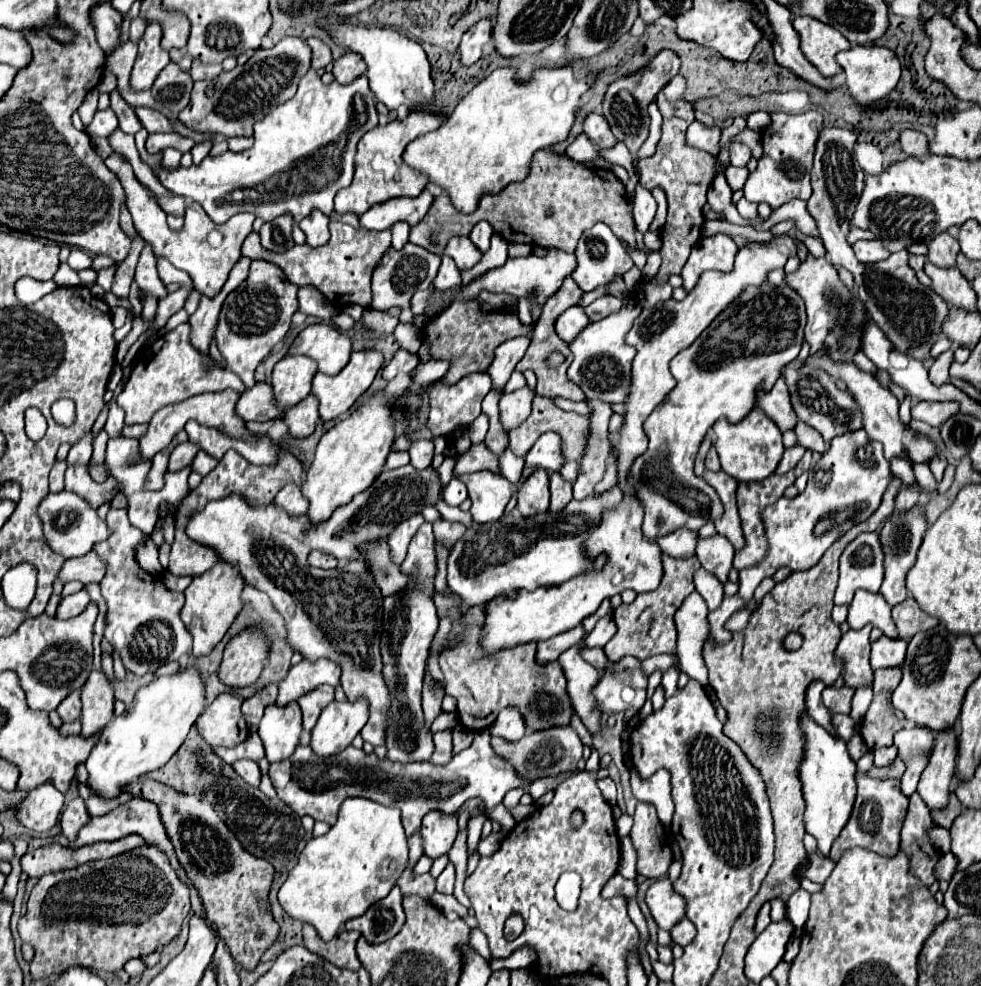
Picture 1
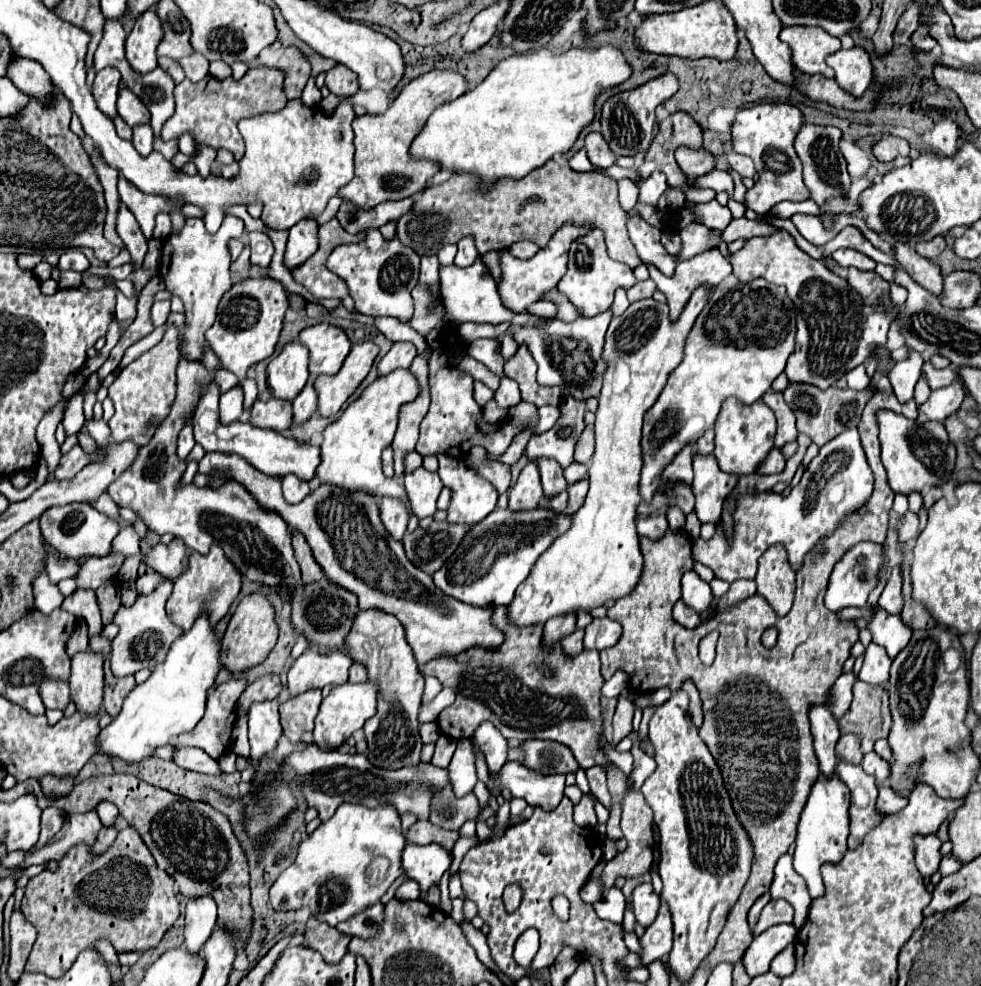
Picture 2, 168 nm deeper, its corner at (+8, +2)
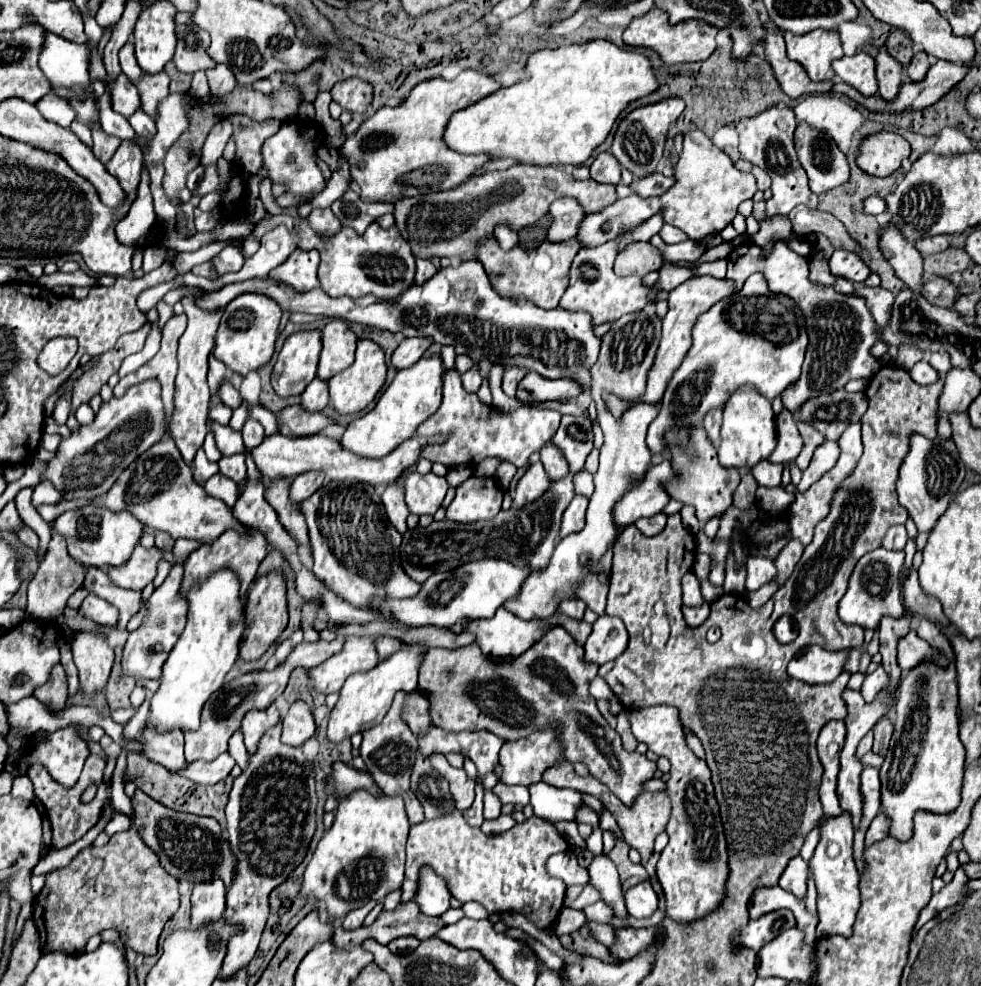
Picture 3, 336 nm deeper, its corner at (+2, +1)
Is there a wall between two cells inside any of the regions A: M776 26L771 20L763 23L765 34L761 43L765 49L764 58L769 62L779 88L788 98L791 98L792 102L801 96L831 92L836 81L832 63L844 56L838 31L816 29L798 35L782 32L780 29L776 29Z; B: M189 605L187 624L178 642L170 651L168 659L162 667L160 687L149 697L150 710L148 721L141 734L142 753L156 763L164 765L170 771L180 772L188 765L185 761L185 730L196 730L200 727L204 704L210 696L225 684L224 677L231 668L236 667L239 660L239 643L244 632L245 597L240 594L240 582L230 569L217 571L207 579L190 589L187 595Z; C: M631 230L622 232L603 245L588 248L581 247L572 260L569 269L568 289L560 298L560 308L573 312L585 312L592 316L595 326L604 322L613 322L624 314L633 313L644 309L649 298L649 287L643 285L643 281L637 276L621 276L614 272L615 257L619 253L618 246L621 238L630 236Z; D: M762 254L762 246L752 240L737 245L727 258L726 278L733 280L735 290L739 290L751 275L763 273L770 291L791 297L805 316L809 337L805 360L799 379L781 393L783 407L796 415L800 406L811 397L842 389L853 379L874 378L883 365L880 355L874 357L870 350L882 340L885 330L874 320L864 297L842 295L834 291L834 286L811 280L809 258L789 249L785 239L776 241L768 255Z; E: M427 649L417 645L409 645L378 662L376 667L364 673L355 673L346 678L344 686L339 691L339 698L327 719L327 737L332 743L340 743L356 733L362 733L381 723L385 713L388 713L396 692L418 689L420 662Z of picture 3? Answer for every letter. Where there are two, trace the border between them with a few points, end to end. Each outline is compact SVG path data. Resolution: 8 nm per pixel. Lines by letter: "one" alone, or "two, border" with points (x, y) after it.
A: two, border (783, 32), (784, 47), (790, 58), (799, 63), (813, 80), (834, 81)
B: two, border (143, 732), (146, 729), (161, 733), (170, 732), (175, 729), (182, 732)
C: one
D: one
E: one

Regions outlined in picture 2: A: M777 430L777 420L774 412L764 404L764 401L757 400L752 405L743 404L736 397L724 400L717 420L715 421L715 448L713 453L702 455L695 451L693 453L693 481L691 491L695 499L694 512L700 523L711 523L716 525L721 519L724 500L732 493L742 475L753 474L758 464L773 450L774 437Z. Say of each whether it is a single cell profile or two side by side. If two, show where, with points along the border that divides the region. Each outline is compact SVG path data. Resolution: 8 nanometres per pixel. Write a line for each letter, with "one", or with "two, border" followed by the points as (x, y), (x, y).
A: two, border (713, 453), (717, 465), (723, 471), (739, 476)

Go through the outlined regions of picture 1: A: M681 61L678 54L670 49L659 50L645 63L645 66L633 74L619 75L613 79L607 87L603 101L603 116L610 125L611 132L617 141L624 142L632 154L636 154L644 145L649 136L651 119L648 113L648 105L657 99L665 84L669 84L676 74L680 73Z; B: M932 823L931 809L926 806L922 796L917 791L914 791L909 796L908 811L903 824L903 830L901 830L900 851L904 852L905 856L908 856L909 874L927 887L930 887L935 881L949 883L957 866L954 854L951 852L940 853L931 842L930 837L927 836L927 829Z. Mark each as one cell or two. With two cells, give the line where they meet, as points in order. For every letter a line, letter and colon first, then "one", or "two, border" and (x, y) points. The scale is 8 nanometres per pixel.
A: one
B: two, border (941, 853), (932, 868), (935, 880)

